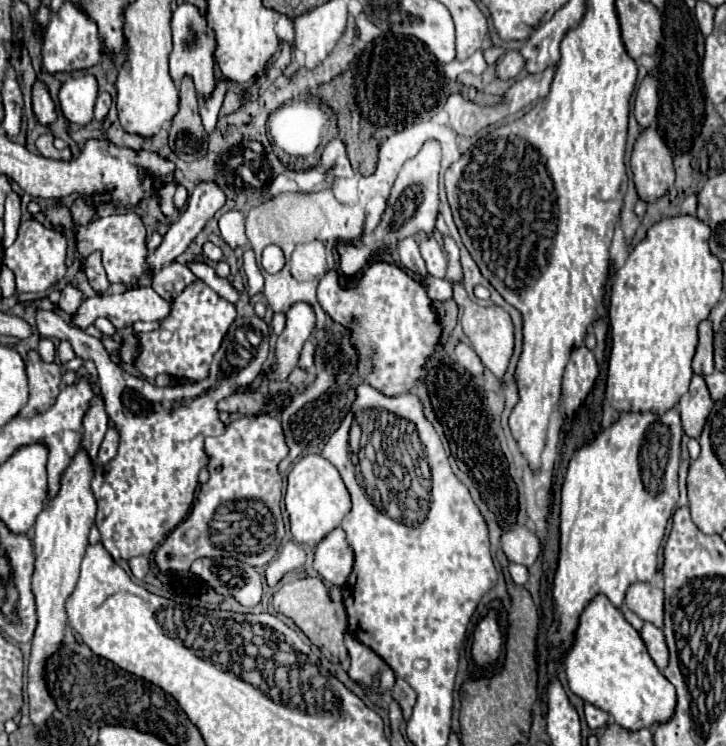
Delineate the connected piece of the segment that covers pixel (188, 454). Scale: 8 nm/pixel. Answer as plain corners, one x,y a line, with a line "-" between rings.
36,312
36,322
42,338
58,338
68,340
82,360
94,360
98,368
98,386
102,390
106,402
106,414
114,422
116,430
120,432
120,448
118,456
108,464
96,468
92,478
92,492
98,502
96,526
102,536
102,546
114,560
130,560
134,556
150,556
156,546
182,522
194,502
194,492
198,486
198,472
208,464
204,454
204,440
206,436
220,436
224,432
224,424
218,418
216,402
230,396
236,388
250,384
262,370
270,346
270,330
268,324
258,316
236,318
228,328
228,334
214,354
214,362
210,366
210,376
202,382
188,382
186,386
172,386
172,388
158,388
144,378
128,374
124,368
114,364
104,350
102,342
80,328
70,326
60,314
56,312

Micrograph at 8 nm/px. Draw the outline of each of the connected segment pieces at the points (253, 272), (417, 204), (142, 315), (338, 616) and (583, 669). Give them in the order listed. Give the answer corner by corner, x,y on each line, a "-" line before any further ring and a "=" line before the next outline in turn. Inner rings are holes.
248,248
244,250
244,272
246,272
246,278
248,278
248,292
250,296
258,294
262,288
264,288
264,278
256,266
256,258
254,258
254,250
=
428,140
422,150
410,158
402,170
398,172
398,178
394,182
394,188
390,192
388,198
388,206
384,212
382,222
378,224
378,228
366,236
362,236
362,240
358,244
338,244
338,254
340,254
340,272
344,274
344,278
352,278
356,276
362,268
366,268
366,264
374,258
384,258
388,252
388,246
396,246
396,242
400,238
406,236
414,236
414,232
424,230
430,232
434,230
434,220
438,214
438,172
440,172
440,158
442,158
442,150
440,144
436,140
=
140,282
132,288
124,288
118,294
96,294
92,298
86,298
80,308
74,312
72,322
80,328
88,328
98,316
106,316
116,328
124,328
124,326
132,326
136,320
162,320
166,314
170,312
170,302
162,300
152,288
150,282
=
302,578
302,580
294,580
294,582
284,584
274,594
272,604
278,612
292,618
296,622
296,626
310,638
310,642
314,646
318,646
322,650
322,654
330,662
336,664
336,660
344,662
348,658
348,650
344,646
344,634
348,632
346,608
342,602
334,602
330,598
330,592
320,578
=
596,594
580,614
578,628
574,630
574,642
564,652
564,670
566,670
568,686
576,696
608,712
620,726
628,730
650,728
654,722
664,722
674,714
674,706
676,706
674,686
662,676
662,672
652,662
638,630
632,628
632,624
604,594

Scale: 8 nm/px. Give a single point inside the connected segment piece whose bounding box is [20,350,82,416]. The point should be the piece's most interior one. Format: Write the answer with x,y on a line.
44,378

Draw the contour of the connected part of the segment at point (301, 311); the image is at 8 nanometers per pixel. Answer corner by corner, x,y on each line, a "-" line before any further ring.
294,304
286,312
286,328
276,342
276,362
268,378
282,382
298,364
300,350
314,330
314,310
308,304

